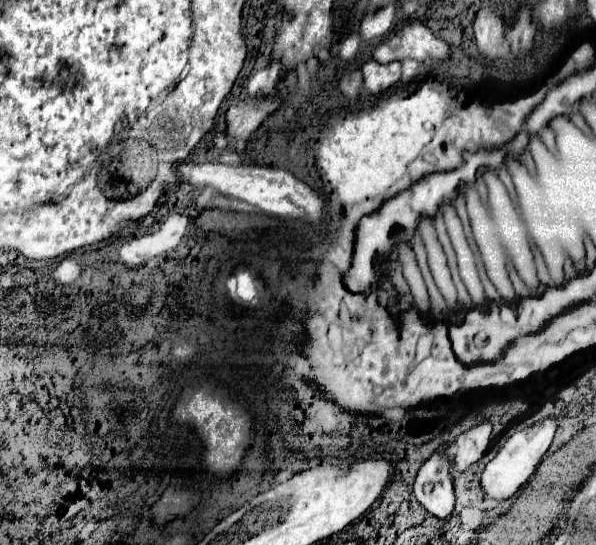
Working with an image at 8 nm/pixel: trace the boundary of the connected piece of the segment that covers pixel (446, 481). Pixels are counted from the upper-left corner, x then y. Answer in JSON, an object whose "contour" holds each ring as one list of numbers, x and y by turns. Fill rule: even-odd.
{"contour":[[441,447,429,461,423,463,413,485,417,501,437,519,447,521,455,509,451,463,447,461,445,447]]}

